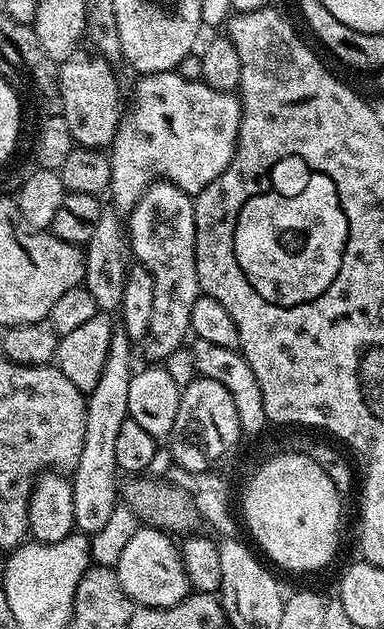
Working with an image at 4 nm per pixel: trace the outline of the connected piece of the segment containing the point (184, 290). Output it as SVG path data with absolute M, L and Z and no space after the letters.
M158 180L142 194L142 198L132 208L126 224L130 235L130 252L154 278L154 314L150 316L150 330L142 347L149 361L162 362L174 350L178 350L190 336L190 312L194 302L202 295L196 269L196 205L193 197L168 180Z

